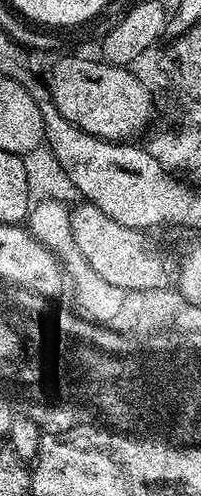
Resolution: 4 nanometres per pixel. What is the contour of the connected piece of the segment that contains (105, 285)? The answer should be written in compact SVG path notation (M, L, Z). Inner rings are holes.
M57 200L38 201L28 215L27 227L34 238L49 247L57 255L59 262L63 264L64 275L68 278L70 287L72 284L75 298L80 306L78 309L84 315L91 318L95 314L117 314L119 312L125 290L104 280L82 256L76 240L73 239L71 210L66 203Z

